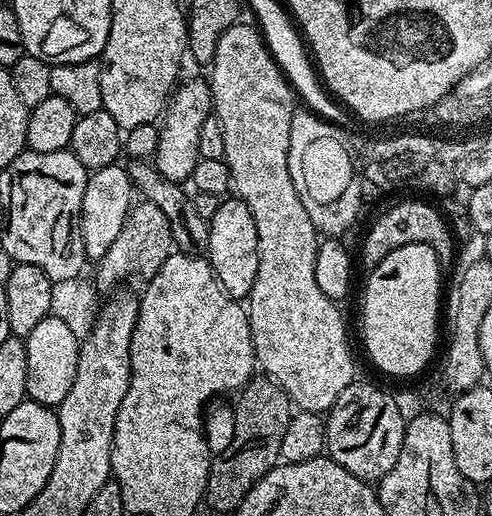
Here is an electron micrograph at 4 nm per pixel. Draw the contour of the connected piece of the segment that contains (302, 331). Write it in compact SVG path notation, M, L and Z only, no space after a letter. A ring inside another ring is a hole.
M253 24L232 26L219 36L219 48L215 48L211 69L213 71L207 74L207 81L213 94L213 114L219 124L223 124L224 159L229 165L229 180L236 197L242 198L247 208L251 208L255 232L259 232L259 272L247 299L257 366L284 388L298 411L328 412L335 400L339 400L343 388L355 381L353 354L349 351L349 338L345 335L345 322L341 319L342 307L323 296L319 284L315 284L319 231L311 224L311 216L307 216L307 208L303 208L303 200L299 200L299 192L295 192L289 171L295 91L277 67L277 61L269 55L260 29Z

